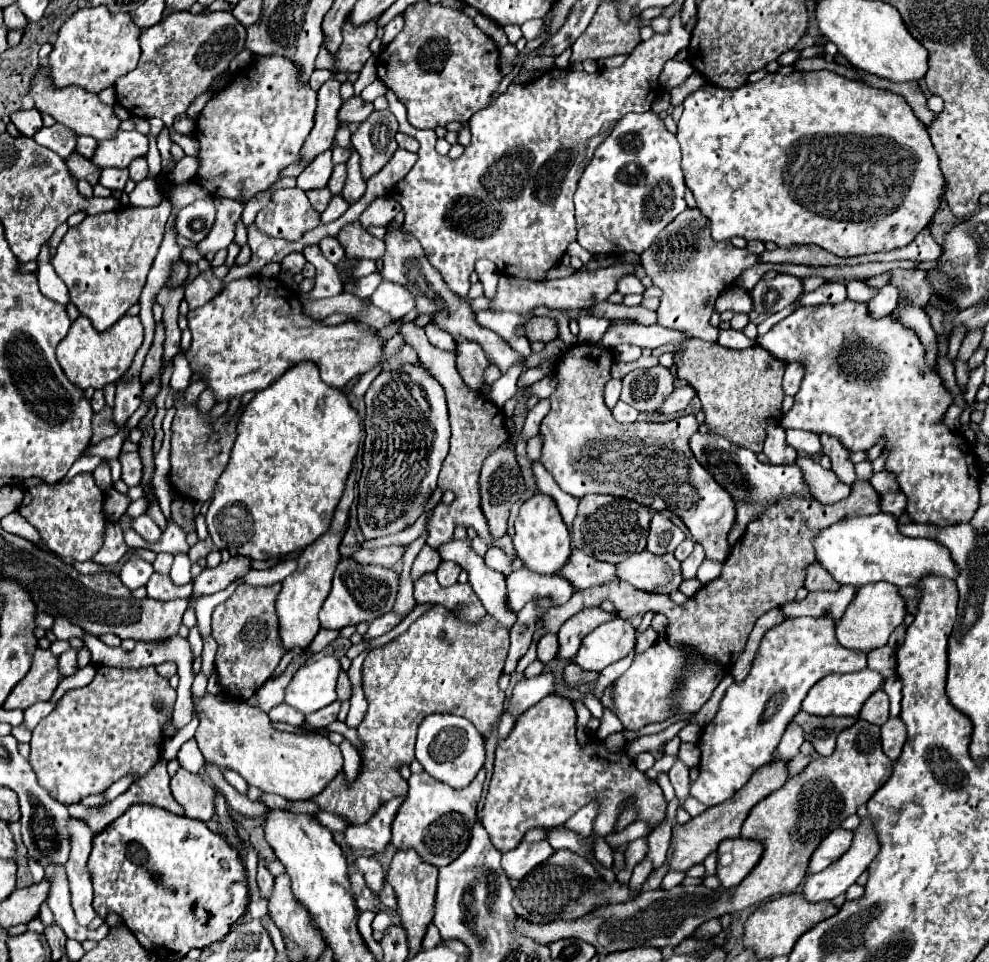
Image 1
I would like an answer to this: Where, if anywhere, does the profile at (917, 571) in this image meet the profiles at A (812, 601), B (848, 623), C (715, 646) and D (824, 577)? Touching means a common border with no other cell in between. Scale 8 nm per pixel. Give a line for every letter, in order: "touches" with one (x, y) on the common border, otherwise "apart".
A: touches (850, 584)
B: touches (880, 582)
C: touches (834, 523)
D: touches (829, 572)

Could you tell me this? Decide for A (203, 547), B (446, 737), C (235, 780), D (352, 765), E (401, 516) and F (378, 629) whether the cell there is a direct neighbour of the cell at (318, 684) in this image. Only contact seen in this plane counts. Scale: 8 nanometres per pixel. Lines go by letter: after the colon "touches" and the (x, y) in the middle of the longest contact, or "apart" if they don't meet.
A: apart
B: apart
C: apart
D: apart
E: apart
F: apart

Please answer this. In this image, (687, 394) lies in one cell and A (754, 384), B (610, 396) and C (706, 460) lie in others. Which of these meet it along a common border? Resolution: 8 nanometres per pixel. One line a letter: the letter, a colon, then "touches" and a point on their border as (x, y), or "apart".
A: touches (693, 388)
B: apart
C: apart

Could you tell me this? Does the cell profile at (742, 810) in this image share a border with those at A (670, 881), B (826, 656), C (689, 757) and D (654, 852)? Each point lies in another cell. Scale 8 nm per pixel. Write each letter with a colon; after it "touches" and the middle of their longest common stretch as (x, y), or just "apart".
A: touches (677, 871)
B: touches (743, 784)
C: apart
D: touches (670, 830)

